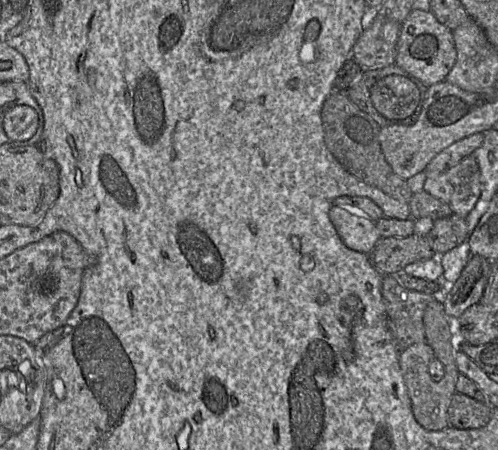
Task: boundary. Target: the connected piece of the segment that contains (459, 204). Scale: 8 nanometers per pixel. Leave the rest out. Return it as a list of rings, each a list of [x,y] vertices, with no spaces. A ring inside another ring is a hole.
[[[467,157],[445,172],[428,175],[423,191],[446,203],[453,214],[466,218],[482,192],[478,162]]]

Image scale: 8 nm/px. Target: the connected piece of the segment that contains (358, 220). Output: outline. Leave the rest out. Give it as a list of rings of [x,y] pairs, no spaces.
[[[332,205],[329,209],[329,218],[348,248],[369,254],[380,238],[380,234],[375,222],[362,213],[352,214],[344,207]]]

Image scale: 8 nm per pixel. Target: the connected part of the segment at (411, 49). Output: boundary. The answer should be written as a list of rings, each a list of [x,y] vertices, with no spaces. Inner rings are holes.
[[[412,9],[401,22],[396,45],[395,65],[410,73],[423,84],[431,86],[446,80],[457,60],[453,31],[440,23],[429,11]]]

